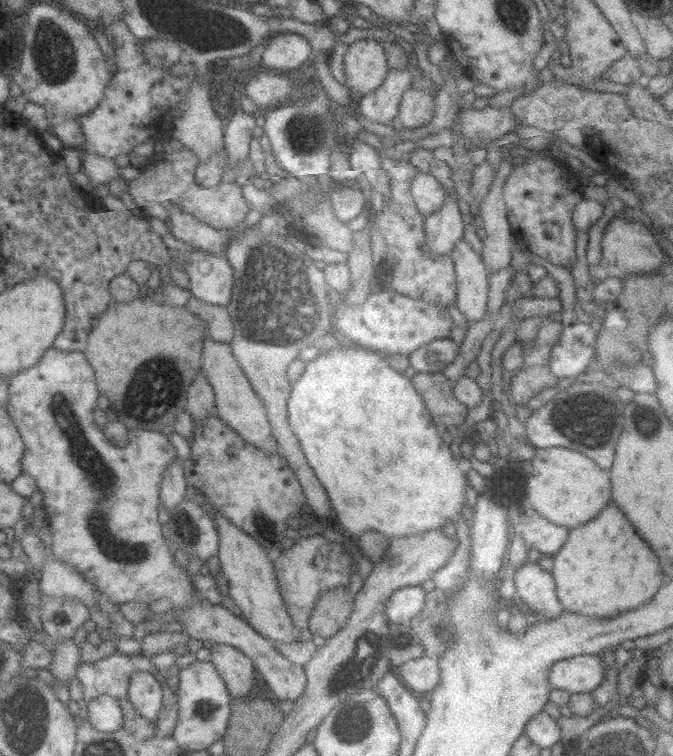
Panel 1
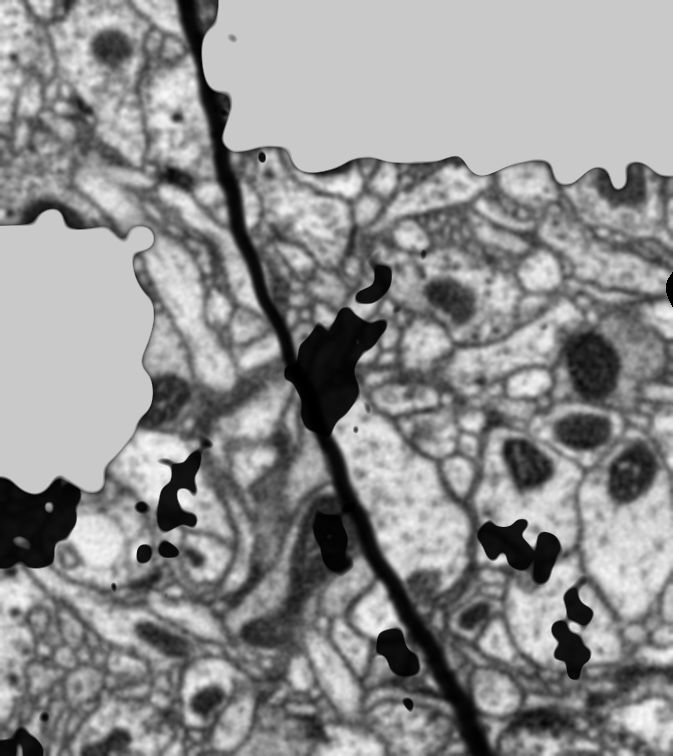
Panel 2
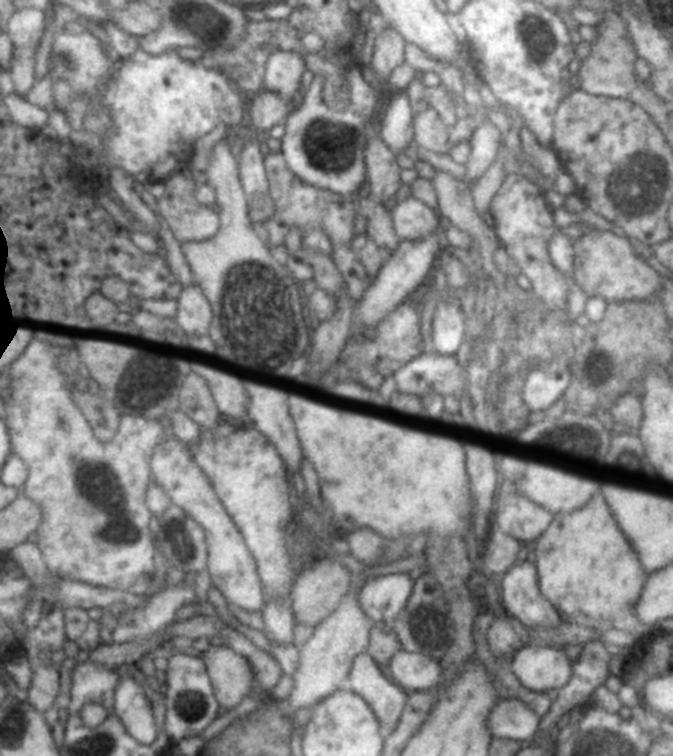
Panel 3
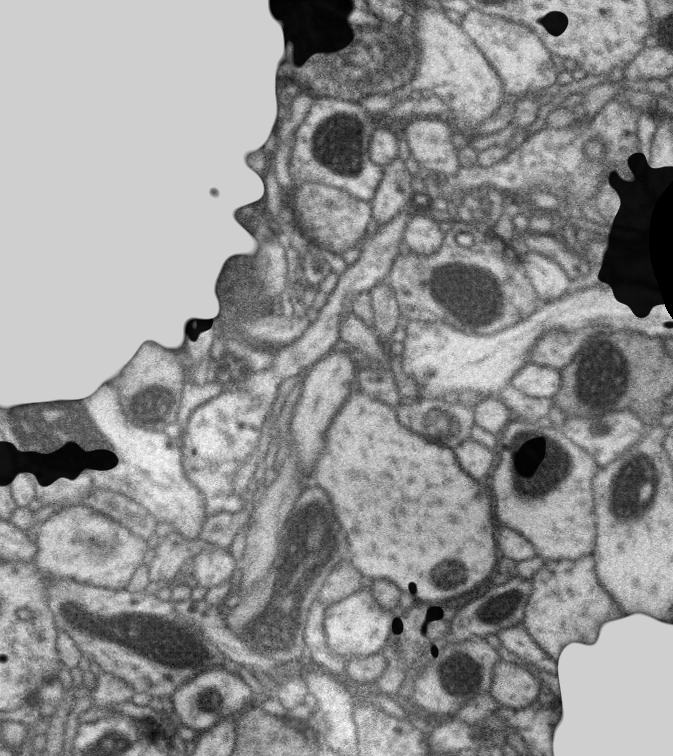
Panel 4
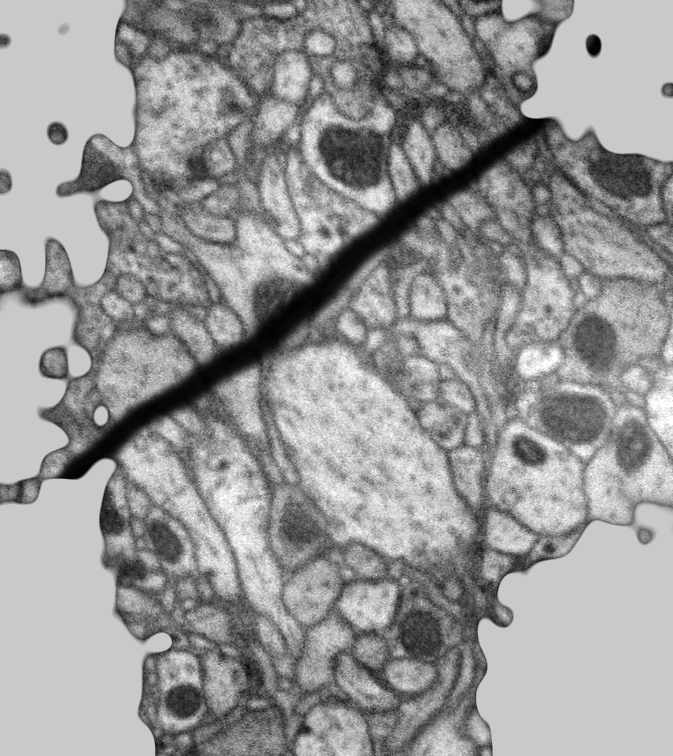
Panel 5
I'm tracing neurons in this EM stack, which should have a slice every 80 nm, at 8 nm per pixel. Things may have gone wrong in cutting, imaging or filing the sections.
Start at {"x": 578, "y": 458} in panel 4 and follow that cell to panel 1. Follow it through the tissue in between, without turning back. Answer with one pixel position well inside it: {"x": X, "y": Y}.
{"x": 567, "y": 488}

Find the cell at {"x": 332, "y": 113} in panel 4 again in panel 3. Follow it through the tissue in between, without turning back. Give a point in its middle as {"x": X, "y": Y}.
{"x": 325, "y": 148}

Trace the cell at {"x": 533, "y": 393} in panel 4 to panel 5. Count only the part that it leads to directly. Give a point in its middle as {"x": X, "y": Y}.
{"x": 536, "y": 362}

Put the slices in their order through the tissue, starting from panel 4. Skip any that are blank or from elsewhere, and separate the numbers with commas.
4, 2, 5, 3, 1

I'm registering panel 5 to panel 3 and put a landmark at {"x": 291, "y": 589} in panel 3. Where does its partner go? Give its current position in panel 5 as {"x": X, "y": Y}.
{"x": 279, "y": 591}

